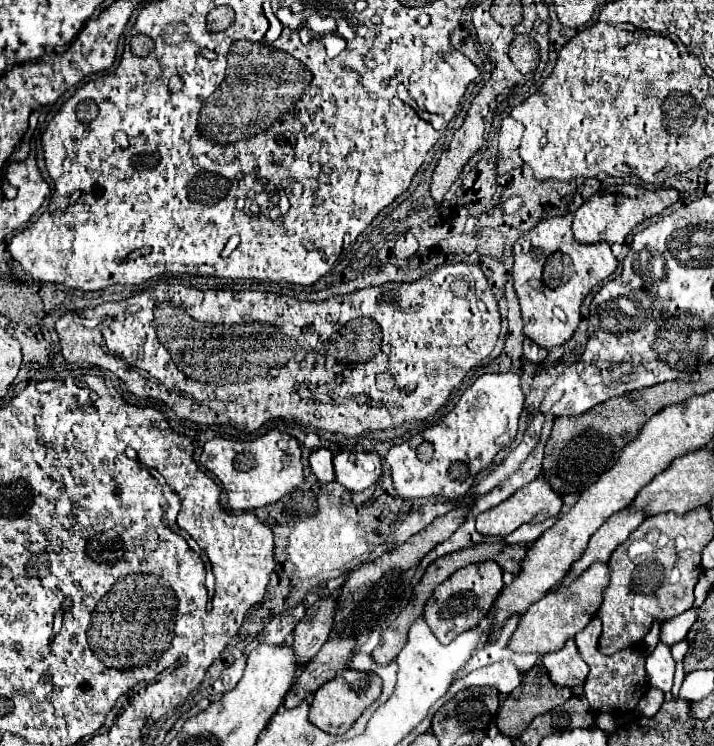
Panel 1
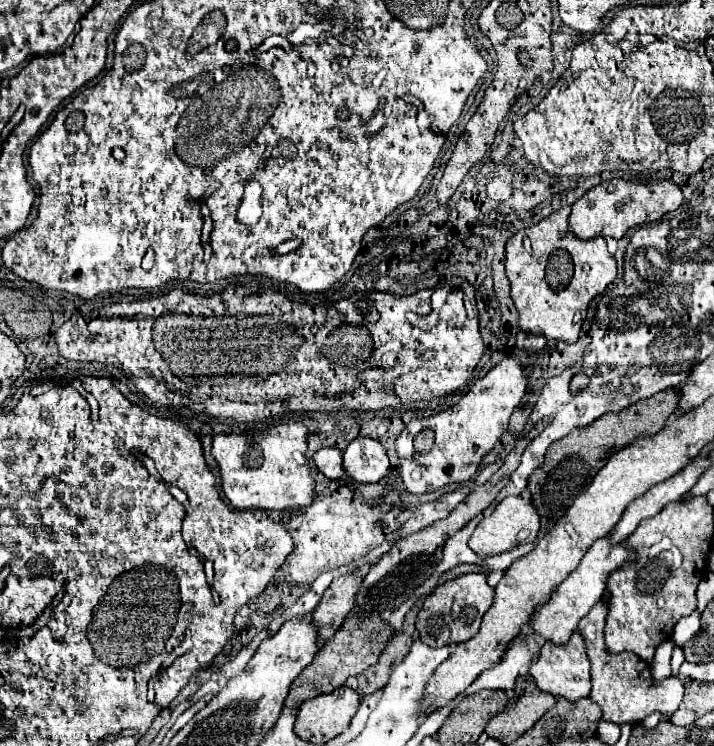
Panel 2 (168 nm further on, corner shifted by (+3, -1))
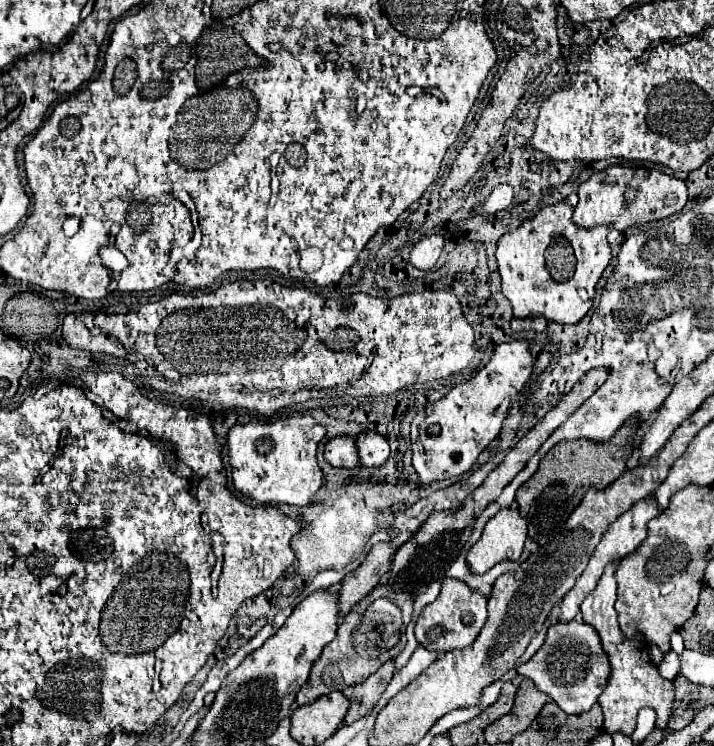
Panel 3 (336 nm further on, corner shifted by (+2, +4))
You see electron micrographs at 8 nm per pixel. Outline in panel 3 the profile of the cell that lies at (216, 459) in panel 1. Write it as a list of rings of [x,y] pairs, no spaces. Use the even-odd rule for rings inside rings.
[[[289,417],[273,423],[245,423],[229,431],[229,457],[235,489],[261,505],[309,505],[323,483],[317,463],[317,447],[325,437],[325,427],[313,417]]]

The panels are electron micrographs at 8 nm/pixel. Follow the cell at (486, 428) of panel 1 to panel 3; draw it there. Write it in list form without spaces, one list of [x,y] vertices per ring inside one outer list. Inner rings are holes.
[[[515,339],[495,347],[491,361],[469,381],[455,385],[433,405],[433,413],[417,413],[411,423],[413,467],[421,483],[433,483],[469,473],[481,451],[499,435],[511,397],[517,395],[533,371],[527,339]]]

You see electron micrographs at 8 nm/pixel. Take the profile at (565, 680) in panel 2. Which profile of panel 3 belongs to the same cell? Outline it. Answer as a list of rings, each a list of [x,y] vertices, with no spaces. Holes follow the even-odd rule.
[[[569,621],[555,623],[549,627],[543,647],[523,665],[517,667],[517,673],[531,679],[541,693],[545,693],[551,701],[555,701],[565,713],[577,715],[589,711],[599,695],[603,693],[611,665],[601,647],[601,639],[597,631],[585,621]]]

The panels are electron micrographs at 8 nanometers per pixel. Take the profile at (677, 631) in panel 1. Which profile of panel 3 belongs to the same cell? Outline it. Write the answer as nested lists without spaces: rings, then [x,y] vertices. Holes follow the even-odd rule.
[[[669,651],[663,659],[663,663],[659,665],[659,673],[665,677],[665,679],[675,679],[677,673],[679,673],[679,659],[673,651]]]

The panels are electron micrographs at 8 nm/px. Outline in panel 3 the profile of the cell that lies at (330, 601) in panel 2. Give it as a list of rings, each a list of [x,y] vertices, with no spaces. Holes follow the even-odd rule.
[[[377,543],[373,545],[367,559],[355,571],[345,575],[343,587],[339,591],[341,615],[347,615],[351,607],[359,603],[379,583],[379,579],[389,571],[395,551],[397,547],[393,547],[393,543]]]

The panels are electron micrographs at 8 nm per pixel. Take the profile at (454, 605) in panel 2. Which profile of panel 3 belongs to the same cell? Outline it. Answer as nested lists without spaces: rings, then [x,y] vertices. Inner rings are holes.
[[[445,579],[441,595],[421,611],[415,625],[415,635],[417,641],[429,651],[445,653],[453,649],[463,649],[475,641],[481,627],[485,625],[485,619],[487,619],[487,599],[481,593],[463,585],[461,581]]]

